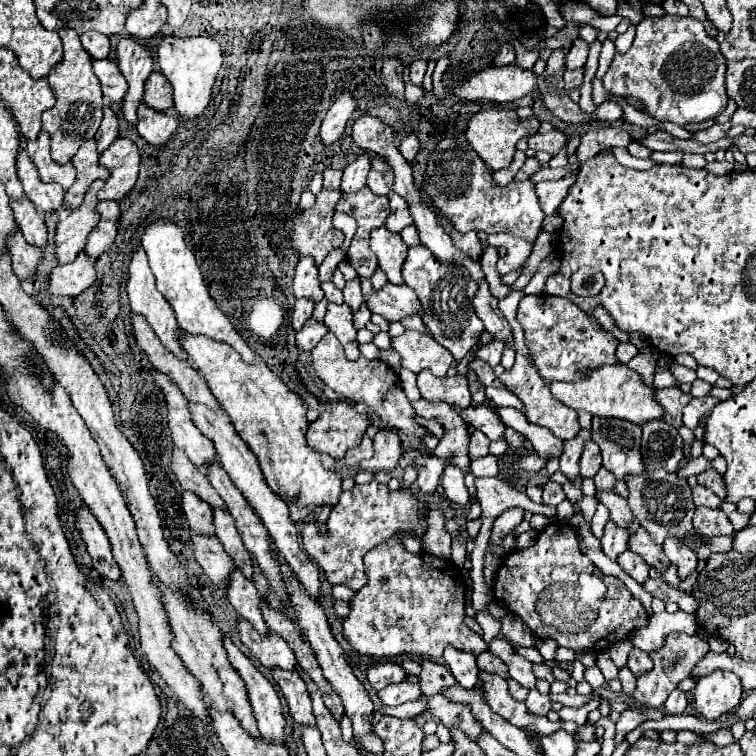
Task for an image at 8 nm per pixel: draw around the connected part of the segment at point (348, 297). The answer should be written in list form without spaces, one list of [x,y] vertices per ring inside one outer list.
[[[359,278],[347,282],[347,286],[343,288],[343,300],[345,300],[345,304],[347,304],[353,312],[359,310],[359,306],[363,304],[363,294],[361,294],[361,286],[359,286]]]

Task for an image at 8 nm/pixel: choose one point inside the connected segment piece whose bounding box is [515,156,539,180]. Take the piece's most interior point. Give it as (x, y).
(531, 165)

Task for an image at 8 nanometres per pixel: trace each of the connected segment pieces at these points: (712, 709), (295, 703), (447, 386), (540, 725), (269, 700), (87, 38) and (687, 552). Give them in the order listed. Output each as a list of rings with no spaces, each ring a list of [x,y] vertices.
[[[715,670],[697,680],[693,690],[695,708],[703,718],[719,720],[739,706],[741,692],[741,680],[735,678],[733,672]]]
[[[273,668],[271,670],[273,680],[277,682],[277,686],[281,688],[287,706],[289,706],[289,714],[297,724],[315,724],[315,716],[313,716],[313,708],[311,708],[311,698],[307,692],[307,686],[303,684],[303,680],[299,678],[299,674],[295,670],[287,672],[281,668]]]
[[[423,370],[417,376],[417,386],[421,390],[421,398],[431,402],[431,404],[445,402],[449,406],[467,408],[469,402],[471,402],[471,392],[469,392],[465,376],[437,378],[431,372]]]
[[[480,671],[480,681],[484,687],[485,700],[491,710],[511,724],[518,727],[534,725],[541,736],[548,736],[562,729],[562,719],[559,722],[551,722],[547,717],[529,714],[524,702],[516,701],[510,696],[507,682],[500,676]]]
[[[223,636],[223,646],[227,650],[227,660],[239,676],[243,676],[243,682],[247,684],[247,698],[251,700],[253,716],[257,720],[257,728],[261,736],[283,742],[283,726],[285,718],[281,714],[279,696],[273,688],[273,684],[255,668],[255,664],[229,640],[229,636]]]
[[[83,32],[83,34],[81,34],[81,44],[83,44],[83,48],[87,50],[87,54],[89,54],[93,60],[107,58],[109,52],[111,52],[109,38],[107,38],[105,34],[99,34],[99,32]]]
[[[667,538],[663,542],[663,550],[671,564],[677,566],[677,576],[679,580],[687,580],[689,574],[697,568],[697,554],[693,546],[689,546],[689,540],[677,540],[677,538]]]

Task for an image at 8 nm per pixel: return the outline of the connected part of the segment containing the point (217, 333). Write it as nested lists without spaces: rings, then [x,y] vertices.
[[[159,218],[159,220],[151,222],[145,228],[143,236],[141,236],[141,244],[143,244],[145,252],[147,252],[151,272],[155,274],[157,290],[171,304],[171,308],[175,312],[175,318],[177,318],[181,330],[185,330],[187,334],[203,334],[203,336],[209,336],[213,340],[227,342],[229,346],[233,346],[243,356],[243,360],[247,364],[255,364],[255,362],[261,360],[245,344],[245,340],[239,336],[239,332],[231,326],[231,322],[227,320],[227,316],[217,308],[217,304],[209,296],[207,286],[205,286],[205,280],[203,280],[201,272],[199,272],[197,262],[195,262],[195,256],[187,248],[187,244],[183,240],[183,232],[181,232],[181,228],[177,224],[173,224],[167,218]]]

